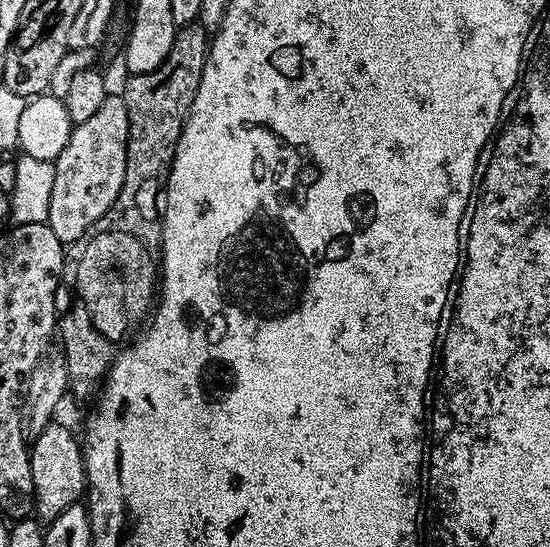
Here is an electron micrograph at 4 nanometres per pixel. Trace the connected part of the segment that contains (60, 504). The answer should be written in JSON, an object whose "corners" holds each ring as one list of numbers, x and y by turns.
{"corners":[[53,422,45,426,30,444,28,454,30,474,34,478,32,502,34,512,41,521,51,522,70,506,85,499,88,475,84,469,84,454,81,441,64,424]]}

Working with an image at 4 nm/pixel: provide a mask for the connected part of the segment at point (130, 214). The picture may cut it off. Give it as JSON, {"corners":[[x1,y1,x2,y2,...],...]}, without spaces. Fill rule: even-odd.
{"corners":[[190,23,181,27,174,38,174,46,170,46,170,54,166,54,166,62,162,62,162,66,158,66,158,70,150,70,150,74,138,74,137,76,129,75,128,81,124,84,122,95,126,102,126,114,128,115,128,145,126,146,126,178,122,182,122,190,118,194,118,198,110,206,110,210,106,210,106,214,102,214,102,218,98,218,100,224,119,224,119,229,131,237,137,237,139,240,149,241,154,235,160,235,162,224,146,224,144,212,150,212,150,220,152,220,152,206,162,206,162,193,168,183,168,175,172,169,174,162,174,154,178,150,178,142,182,138,182,130,184,124,188,121,190,110,194,106,194,94,198,94,198,82,202,82,202,70,206,66,206,58,208,57,208,45,210,43,209,33,204,31,204,27,200,23]]}

